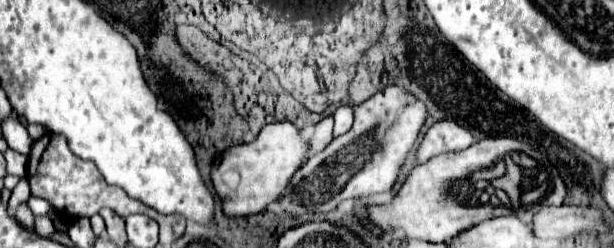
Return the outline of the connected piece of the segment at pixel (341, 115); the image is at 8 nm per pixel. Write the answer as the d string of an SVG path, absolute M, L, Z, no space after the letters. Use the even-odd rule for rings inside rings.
M343 104L337 108L337 112L333 114L333 120L335 120L335 126L333 126L333 134L339 136L339 134L345 134L351 124L353 124L353 108Z

